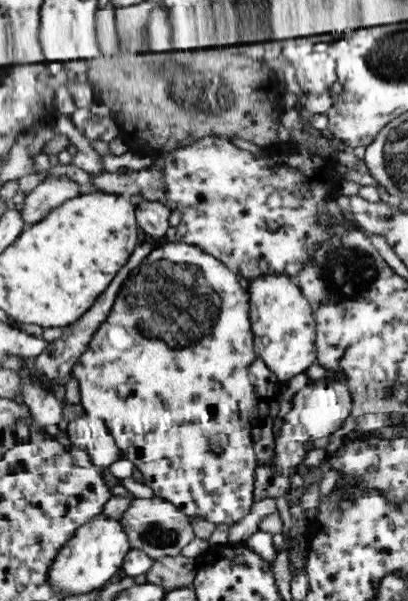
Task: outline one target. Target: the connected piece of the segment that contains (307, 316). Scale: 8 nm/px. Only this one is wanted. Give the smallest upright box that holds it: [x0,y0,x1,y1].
[248,273,317,383]

